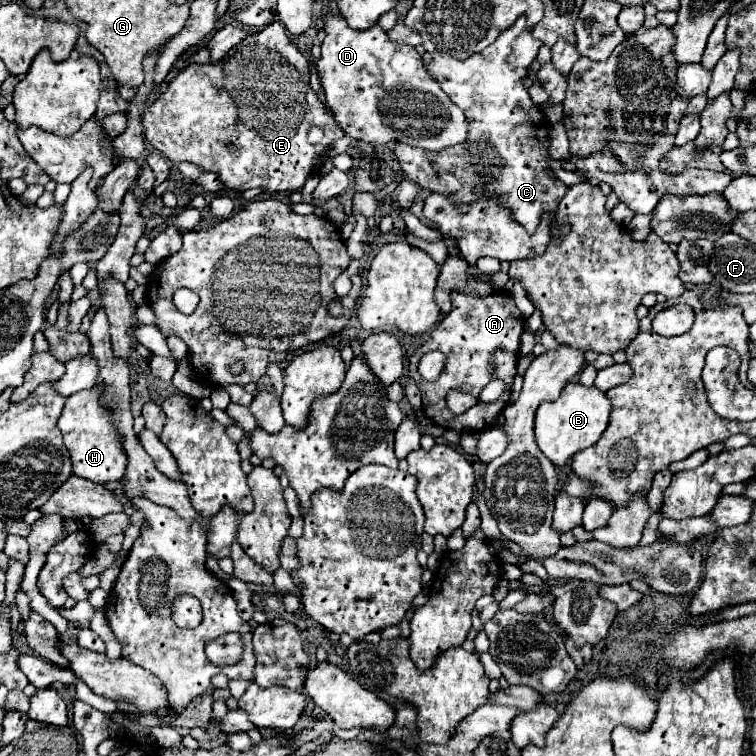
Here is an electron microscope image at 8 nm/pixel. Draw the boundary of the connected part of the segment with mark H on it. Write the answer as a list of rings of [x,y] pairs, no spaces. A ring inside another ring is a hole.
[[[98,389],[70,395],[58,419],[58,429],[62,431],[64,445],[70,451],[72,473],[76,477],[106,485],[110,481],[122,479],[126,469],[126,455],[122,449],[122,437],[116,433],[116,427],[110,421],[110,411],[98,403],[98,395]]]

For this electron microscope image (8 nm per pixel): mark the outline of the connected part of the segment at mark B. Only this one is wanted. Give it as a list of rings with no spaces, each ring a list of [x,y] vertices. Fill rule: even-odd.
[[[568,383],[554,403],[542,403],[534,419],[534,437],[538,449],[556,465],[566,465],[578,451],[594,445],[608,427],[610,399],[596,387]]]

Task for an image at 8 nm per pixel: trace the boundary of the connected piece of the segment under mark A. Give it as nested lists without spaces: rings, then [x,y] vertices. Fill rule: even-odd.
[[[452,293],[452,311],[436,325],[436,329],[430,333],[430,339],[418,347],[416,355],[410,357],[410,373],[408,377],[416,381],[416,385],[422,391],[422,407],[426,417],[444,429],[454,429],[458,433],[470,431],[480,433],[494,425],[494,419],[500,415],[500,411],[506,407],[506,401],[510,399],[510,385],[516,375],[516,361],[518,361],[518,347],[520,347],[520,335],[524,331],[524,317],[516,309],[514,299],[506,293],[492,293],[488,297],[474,297],[464,293]],[[428,351],[442,351],[446,355],[446,369],[440,375],[438,381],[430,383],[420,379],[418,373],[418,361]],[[488,363],[494,363],[496,371],[488,373]],[[502,379],[506,383],[504,393],[494,403],[482,403],[478,401],[472,409],[468,409],[462,415],[452,415],[446,409],[446,393],[450,389],[472,393],[474,397],[480,397],[480,391],[492,381]]]

